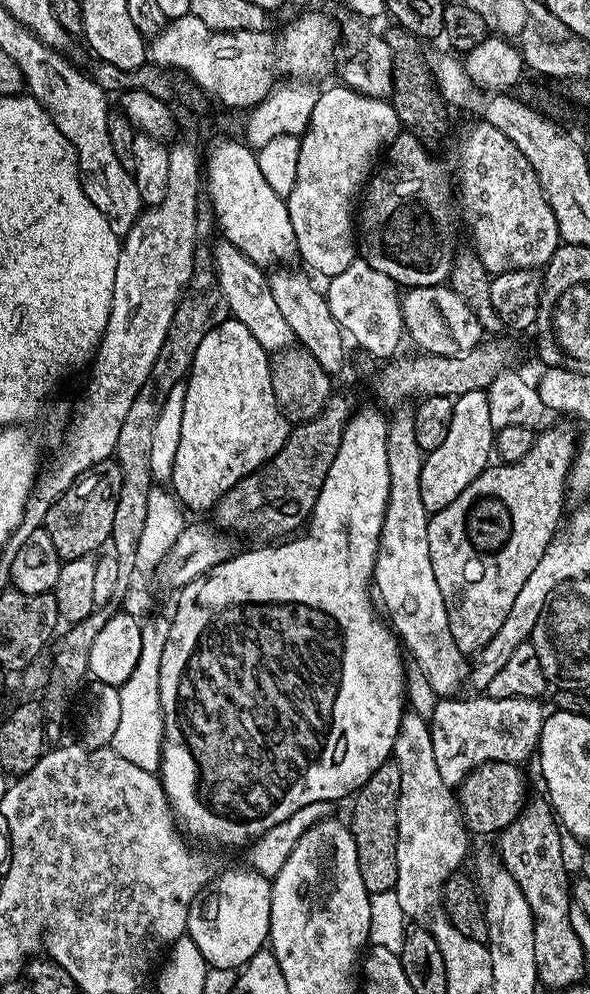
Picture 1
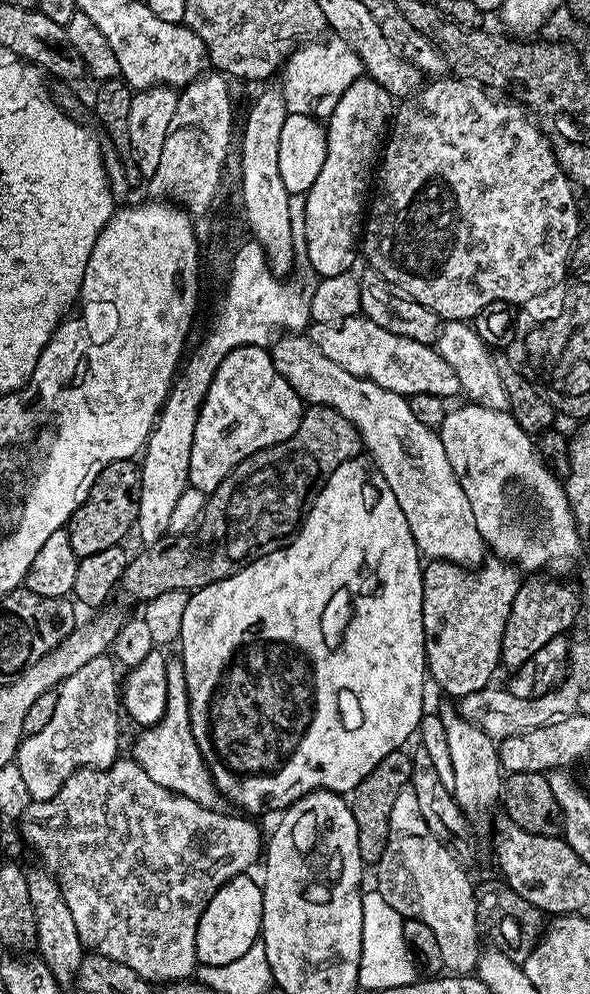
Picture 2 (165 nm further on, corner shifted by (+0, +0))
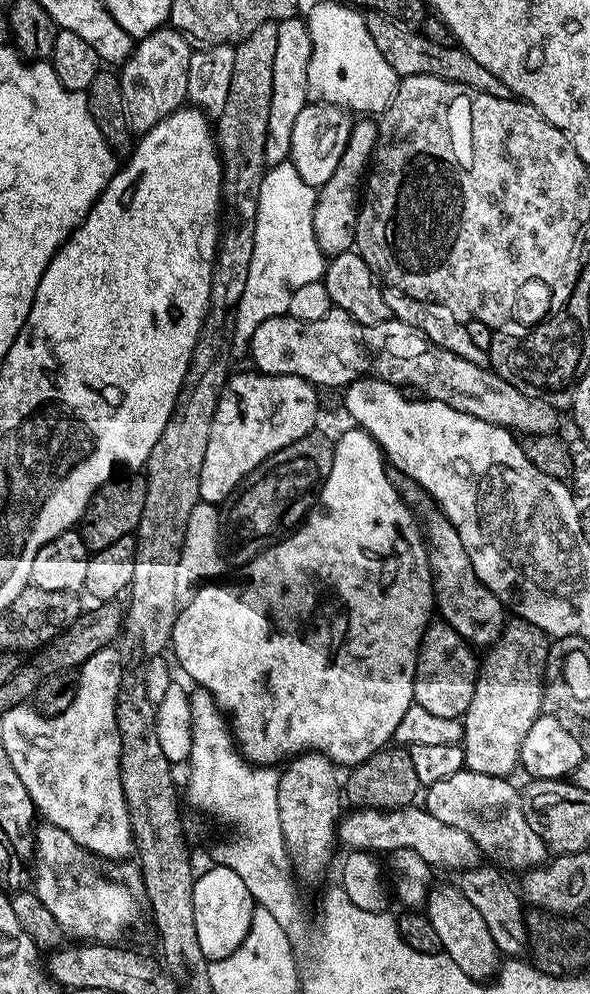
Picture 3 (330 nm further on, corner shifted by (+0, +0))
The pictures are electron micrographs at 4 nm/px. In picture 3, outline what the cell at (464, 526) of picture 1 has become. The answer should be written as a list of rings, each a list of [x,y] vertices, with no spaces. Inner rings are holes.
[[[440,618],[433,619],[420,646],[416,659],[416,677],[412,699],[418,706],[438,714],[441,718],[460,718],[474,698],[474,686],[478,671],[478,656],[467,643],[462,642],[458,633]]]

